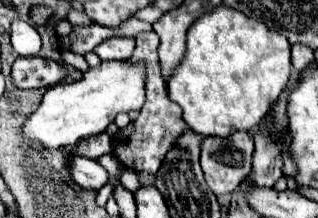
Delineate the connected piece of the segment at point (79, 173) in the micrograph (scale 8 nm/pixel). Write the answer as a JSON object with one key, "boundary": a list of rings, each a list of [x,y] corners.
{"boundary":[[[81,156],[69,158],[69,174],[73,182],[85,190],[99,190],[103,184],[107,184],[105,168],[101,168],[99,162]]]}

